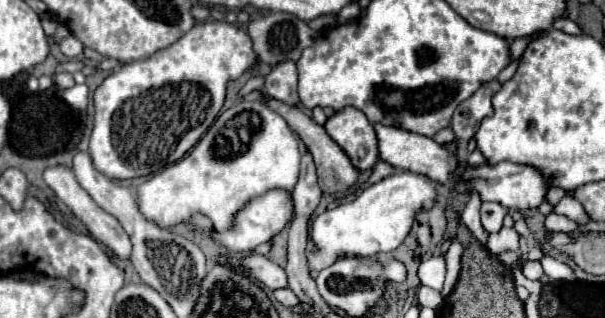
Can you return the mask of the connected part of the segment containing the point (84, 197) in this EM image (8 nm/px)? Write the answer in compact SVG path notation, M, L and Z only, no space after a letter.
M65 165L47 167L47 169L43 171L43 181L45 181L45 183L55 191L55 195L75 213L75 217L81 219L81 223L89 229L89 233L91 233L91 237L93 237L95 241L99 241L99 243L103 243L105 247L109 247L119 259L129 259L129 257L131 257L131 239L129 239L129 235L125 233L125 229L121 227L121 223L119 223L113 215L105 213L105 211L89 197L89 193L85 193L85 189L81 189L81 185L77 185L77 179L73 177L73 171L71 171L69 167L65 167Z

